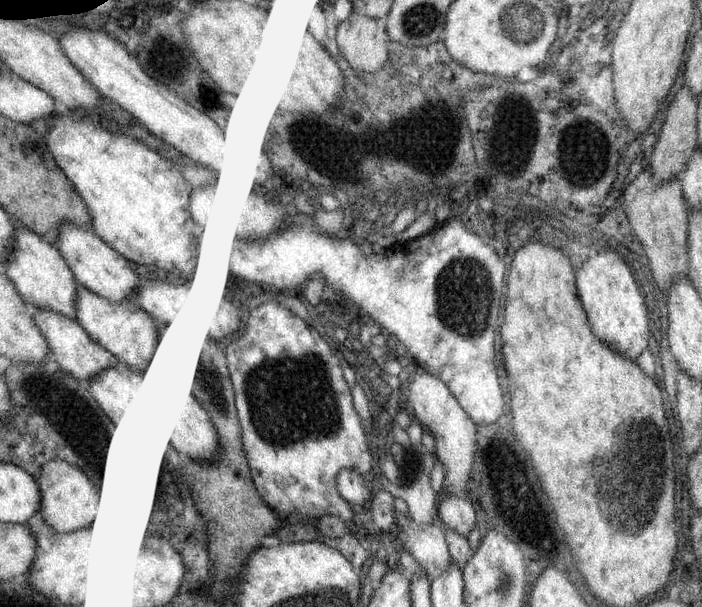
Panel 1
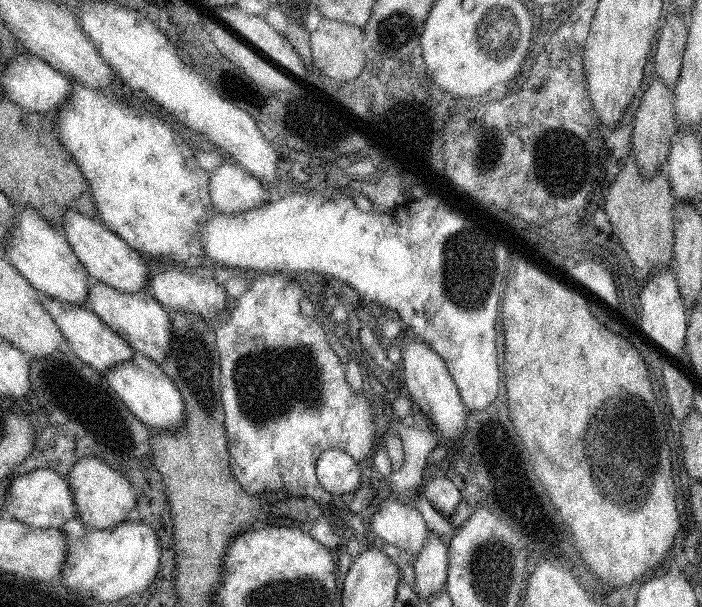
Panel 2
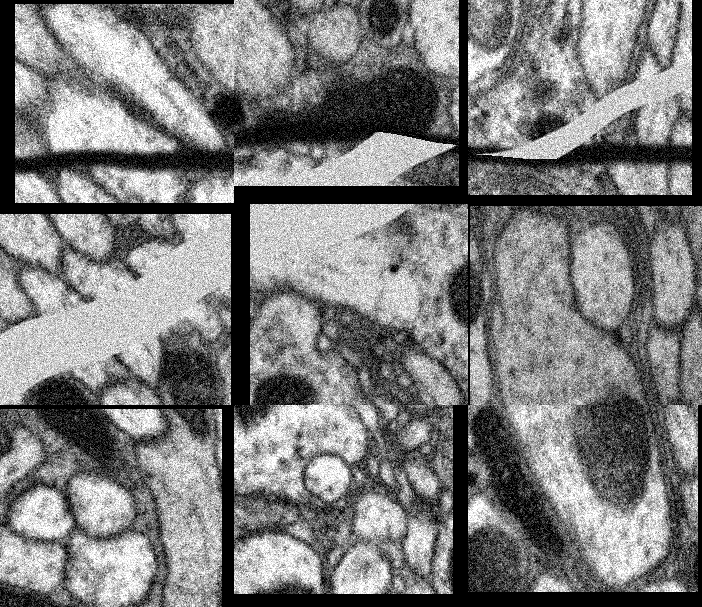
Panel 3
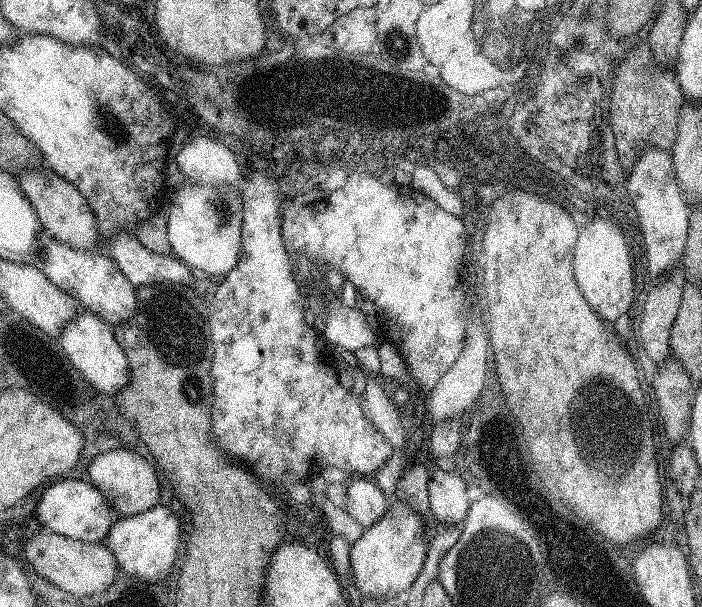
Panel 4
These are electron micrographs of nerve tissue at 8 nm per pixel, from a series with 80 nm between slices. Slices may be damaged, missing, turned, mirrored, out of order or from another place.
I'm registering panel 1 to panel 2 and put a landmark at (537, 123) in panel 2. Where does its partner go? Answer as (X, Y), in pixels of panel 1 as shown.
(566, 113)

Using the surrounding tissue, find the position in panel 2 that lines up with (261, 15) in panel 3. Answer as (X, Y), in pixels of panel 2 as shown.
(263, 31)

